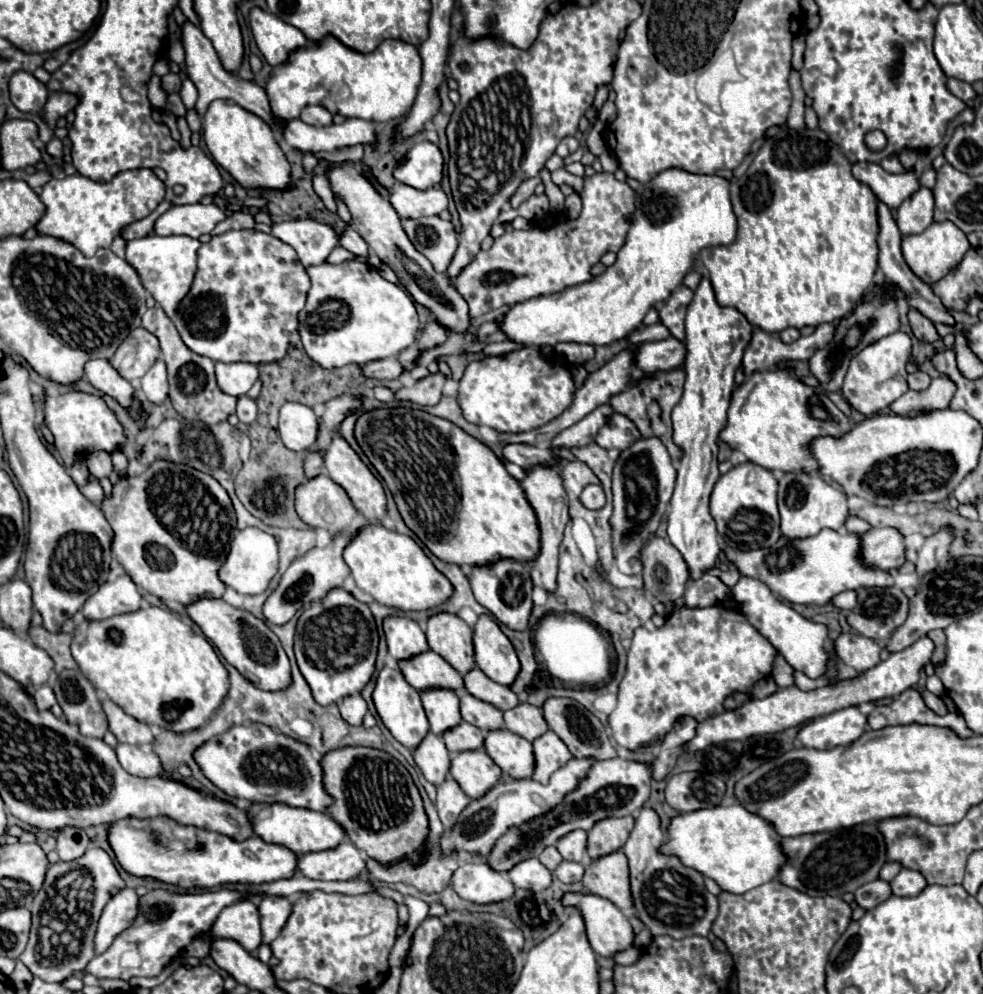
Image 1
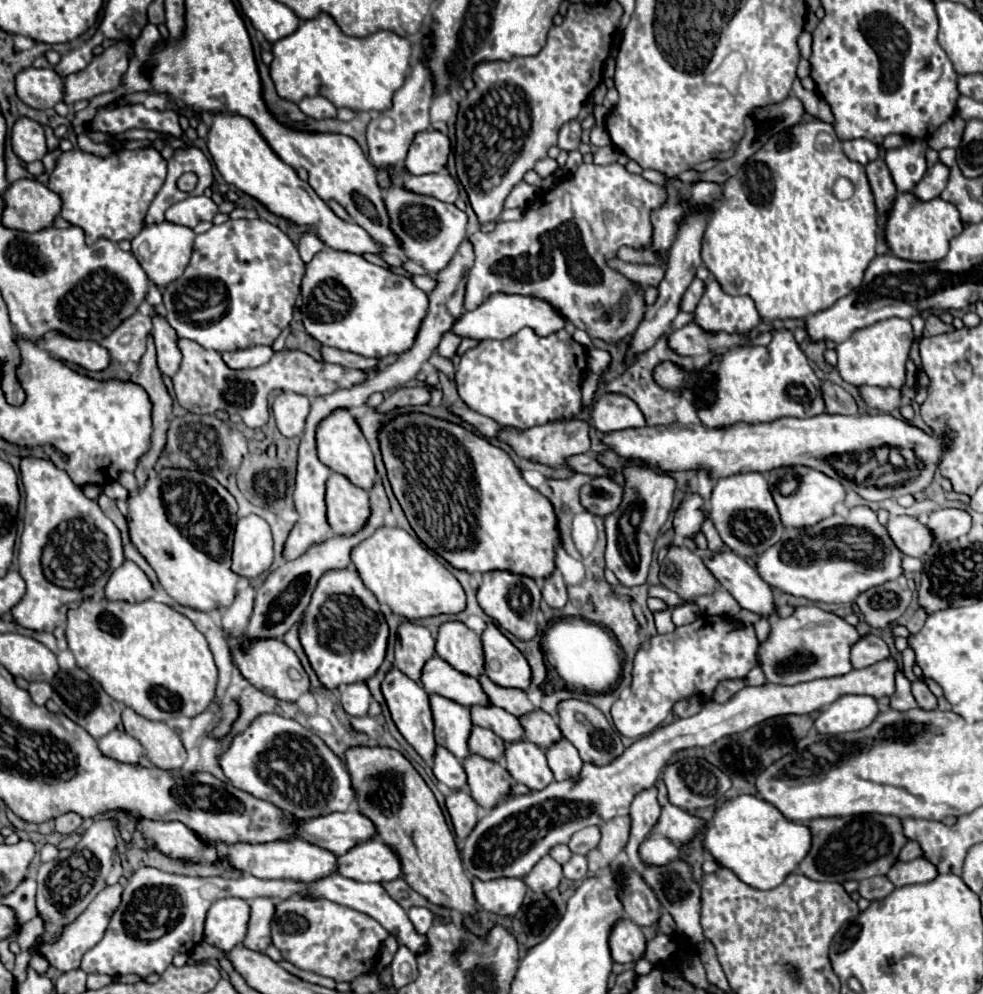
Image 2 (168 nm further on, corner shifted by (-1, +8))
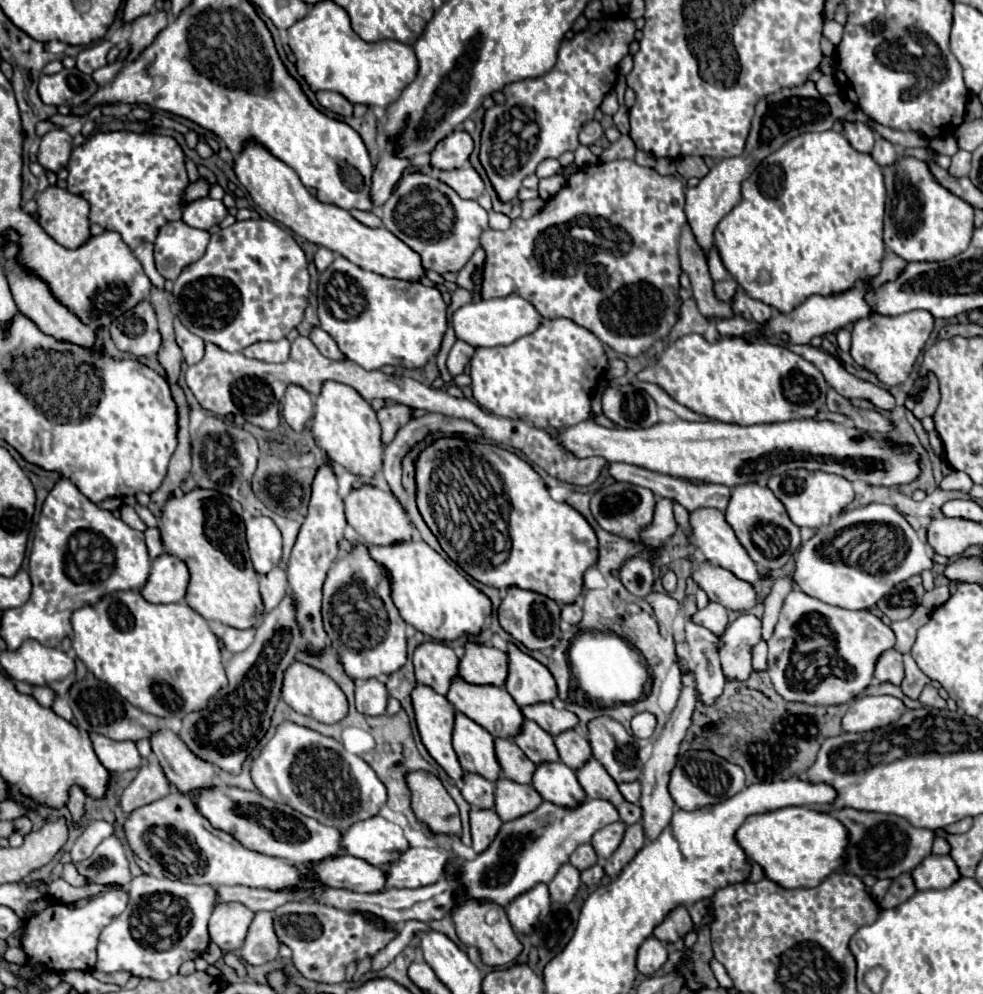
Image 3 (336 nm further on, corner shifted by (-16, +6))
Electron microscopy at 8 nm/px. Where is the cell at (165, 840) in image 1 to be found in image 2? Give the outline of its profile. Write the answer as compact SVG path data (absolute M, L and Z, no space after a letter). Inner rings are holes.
M295 838L293 842L233 844L233 846L219 842L217 848L221 848L221 856L229 856L229 864L233 864L233 868L263 880L293 880L293 882L311 884L337 872L337 856L333 856L333 852L303 842L301 838Z

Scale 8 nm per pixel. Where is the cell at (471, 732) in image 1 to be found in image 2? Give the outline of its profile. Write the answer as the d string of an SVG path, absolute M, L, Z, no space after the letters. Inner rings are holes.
M473 726L471 738L469 738L469 750L477 756L499 762L505 754L505 742L497 740L497 736L493 736L493 732L489 732L487 728Z

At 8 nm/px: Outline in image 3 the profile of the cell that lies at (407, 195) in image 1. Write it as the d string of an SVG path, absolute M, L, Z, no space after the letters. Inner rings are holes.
M472 166L450 170L450 172L440 172L438 180L448 184L452 190L456 190L460 198L466 198L466 200L476 200L484 192L484 182L474 172Z

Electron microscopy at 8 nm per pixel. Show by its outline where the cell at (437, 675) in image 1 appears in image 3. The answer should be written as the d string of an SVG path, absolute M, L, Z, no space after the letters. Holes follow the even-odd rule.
M456 676L456 678L452 678L452 686L446 696L458 712L466 714L468 718L472 718L474 722L484 726L494 738L512 738L520 732L524 716L520 712L520 706L516 706L516 702L512 702L512 696L506 692L504 686L492 686L492 684L476 686L476 684L464 682L464 678Z

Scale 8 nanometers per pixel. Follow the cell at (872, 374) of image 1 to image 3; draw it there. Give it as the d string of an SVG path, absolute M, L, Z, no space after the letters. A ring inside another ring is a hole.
M914 310L900 316L870 316L854 322L852 348L850 354L856 364L870 370L882 384L896 386L908 380L914 370L916 358L920 356L930 332L934 328L934 318L926 310Z

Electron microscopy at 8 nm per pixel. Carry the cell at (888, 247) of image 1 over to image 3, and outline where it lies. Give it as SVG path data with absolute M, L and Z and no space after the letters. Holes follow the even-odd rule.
M876 138L876 144L874 144L874 150L870 154L874 158L874 162L878 162L878 166L892 166L900 160L900 152L894 144L890 144L888 140L884 138Z

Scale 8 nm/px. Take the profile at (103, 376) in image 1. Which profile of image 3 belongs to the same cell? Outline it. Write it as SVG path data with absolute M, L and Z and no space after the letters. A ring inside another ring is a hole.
M8 232L8 242L6 242L4 250L2 250L2 258L4 258L4 270L8 274L10 290L12 290L12 296L16 300L18 310L24 316L32 318L32 322L36 322L36 326L44 334L48 334L48 336L52 336L52 338L56 338L60 342L72 342L72 344L82 346L86 350L94 350L96 348L96 332L90 326L82 324L66 306L62 306L60 302L56 302L56 298L50 294L48 286L40 278L32 276L30 272L26 272L24 268L18 266L18 262L16 262L16 250L18 250L16 242L18 242L18 236L14 232Z

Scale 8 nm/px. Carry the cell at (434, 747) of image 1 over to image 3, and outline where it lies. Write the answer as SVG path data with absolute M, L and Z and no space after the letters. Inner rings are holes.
M468 774L462 776L462 796L466 802L474 808L492 808L494 806L494 784L486 778L480 778L480 774Z

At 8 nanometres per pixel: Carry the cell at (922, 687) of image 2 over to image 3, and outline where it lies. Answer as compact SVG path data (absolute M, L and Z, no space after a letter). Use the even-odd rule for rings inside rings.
M928 684L928 686L922 690L920 702L922 702L924 706L930 706L930 708L946 708L946 700L938 694L938 690L936 690L932 684Z

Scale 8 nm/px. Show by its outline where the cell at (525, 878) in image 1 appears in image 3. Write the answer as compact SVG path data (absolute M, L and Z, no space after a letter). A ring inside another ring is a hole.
M564 864L564 866L560 866L560 870L552 878L552 882L548 884L550 898L556 902L562 902L562 904L570 902L578 890L578 886L580 886L580 872L572 864Z

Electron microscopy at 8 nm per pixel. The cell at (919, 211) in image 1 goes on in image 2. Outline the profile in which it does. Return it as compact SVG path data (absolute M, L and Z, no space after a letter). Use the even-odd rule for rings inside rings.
M937 162L925 172L923 180L915 186L913 192L921 200L933 200L945 190L947 180L949 180L949 166L945 166L943 162Z

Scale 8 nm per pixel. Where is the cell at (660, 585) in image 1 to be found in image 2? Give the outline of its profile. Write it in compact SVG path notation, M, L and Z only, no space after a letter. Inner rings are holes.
M673 546L663 560L659 580L665 588L691 600L717 590L715 576L707 570L703 560L685 546Z

